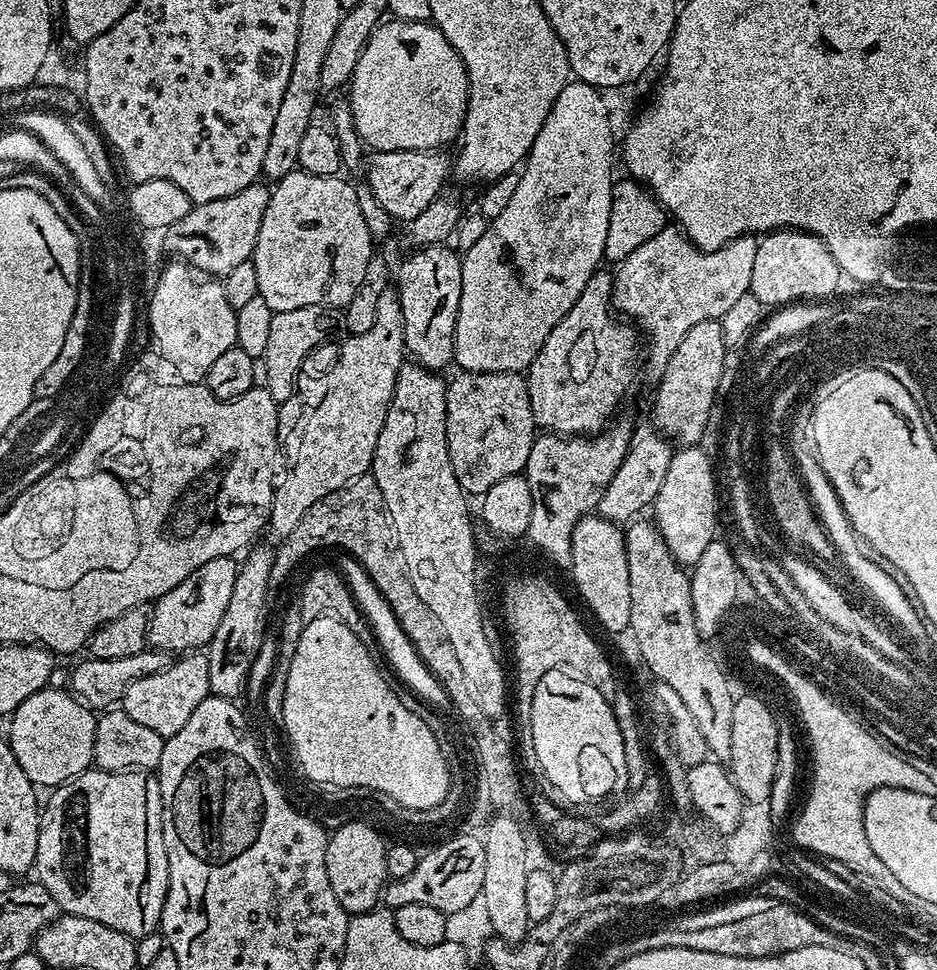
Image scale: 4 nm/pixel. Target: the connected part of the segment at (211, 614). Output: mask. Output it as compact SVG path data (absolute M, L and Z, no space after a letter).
M231 556L214 558L206 562L206 566L190 574L190 578L174 586L174 590L161 596L150 608L147 643L153 649L167 654L188 654L208 646L234 592L237 569L237 561Z

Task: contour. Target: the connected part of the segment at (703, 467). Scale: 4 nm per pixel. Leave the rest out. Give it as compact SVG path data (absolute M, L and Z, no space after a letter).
M686 446L673 453L669 469L666 470L665 482L654 503L655 526L660 531L660 537L666 542L670 554L681 566L695 566L702 558L706 546L714 539L712 531L716 528L716 476L712 473L711 458L702 449L700 446Z

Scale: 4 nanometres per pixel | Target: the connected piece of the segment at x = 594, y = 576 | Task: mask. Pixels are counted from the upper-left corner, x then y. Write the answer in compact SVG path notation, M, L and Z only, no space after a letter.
M589 514L580 520L572 539L570 575L588 608L604 628L620 632L630 625L630 570L626 536L615 523Z

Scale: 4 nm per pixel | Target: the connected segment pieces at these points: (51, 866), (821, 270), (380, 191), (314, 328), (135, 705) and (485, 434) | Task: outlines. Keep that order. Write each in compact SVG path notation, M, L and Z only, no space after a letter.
M89 770L83 772L80 776L75 776L73 780L68 781L66 784L61 784L55 789L56 792L52 797L49 798L48 804L46 800L46 807L42 812L42 819L40 821L40 833L38 834L38 854L36 855L36 862L34 865L35 875L38 877L38 883L45 890L52 895L54 902L60 907L61 913L77 916L78 918L90 918L94 922L102 922L102 926L110 926L114 930L118 930L122 934L132 937L133 940L141 940L144 936L151 936L160 927L160 915L164 909L164 899L168 893L168 859L166 858L166 846L164 845L164 811L162 810L162 794L160 793L160 781L155 775L149 774L144 770L129 770L126 772L106 772L103 770Z
M770 232L757 243L754 274L750 274L750 291L754 298L766 306L785 306L793 302L808 302L813 298L831 297L828 295L835 290L840 278L842 279L842 271L837 260L815 236L803 232L778 236L775 232Z
M440 150L430 152L376 152L368 164L366 185L393 221L415 222L418 214L444 191L444 179L450 176L450 160Z
M320 306L272 314L270 318L270 338L266 341L263 358L266 362L268 393L277 402L284 402L284 400L291 398L292 391L296 388L296 375L299 374L304 359L331 334L331 315L333 316L331 311Z
M188 654L177 662L169 663L158 674L150 674L138 678L130 690L126 690L122 701L122 711L134 718L134 722L154 730L165 738L173 736L198 709L198 704L207 698L208 689L208 657L204 654Z
M470 372L460 374L453 384L447 385L448 393L446 394L446 438L448 439L448 453L450 454L450 462L454 466L454 474L458 478L461 488L472 498L483 497L485 492L490 490L490 486L494 486L494 482L502 482L502 478L510 478L511 476L519 476L523 473L526 462L530 458L530 450L532 449L532 441L534 433L537 431L536 419L532 413L530 406L530 394L528 393L528 381L520 372Z

